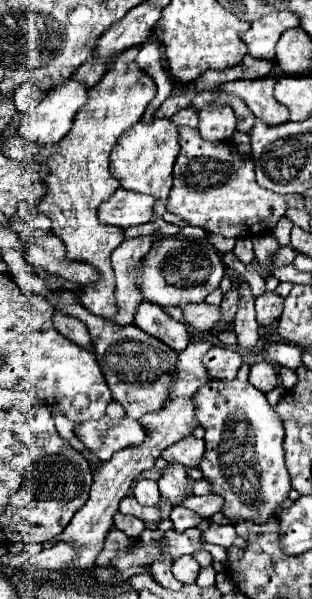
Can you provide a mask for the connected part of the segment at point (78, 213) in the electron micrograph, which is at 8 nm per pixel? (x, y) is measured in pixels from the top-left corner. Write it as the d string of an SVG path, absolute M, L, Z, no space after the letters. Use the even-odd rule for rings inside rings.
M140 45L114 55L104 77L88 91L88 103L78 109L72 129L66 133L66 137L56 145L40 149L56 153L42 159L38 169L38 175L48 187L38 211L52 219L52 231L64 241L68 259L94 265L100 271L100 281L96 281L96 285L84 287L84 293L78 295L78 301L90 313L104 319L116 313L110 253L124 241L124 233L118 227L102 225L96 217L96 207L112 197L112 193L120 187L108 169L110 151L114 149L118 137L142 119L148 103L156 95L154 79L136 63L138 51Z

